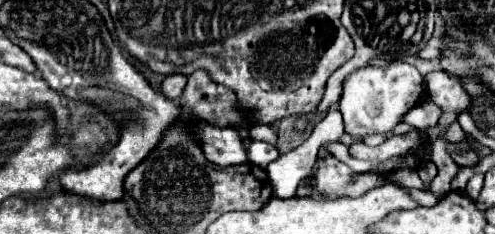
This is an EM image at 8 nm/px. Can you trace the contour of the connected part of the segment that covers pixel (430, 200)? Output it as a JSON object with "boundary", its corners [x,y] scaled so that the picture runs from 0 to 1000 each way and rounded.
{"boundary":[[[824,808],[828,842],[844,868],[844,876],[857,876],[857,885],[873,885],[885,868],[885,842],[873,833],[869,816],[844,816],[844,808]]]}

